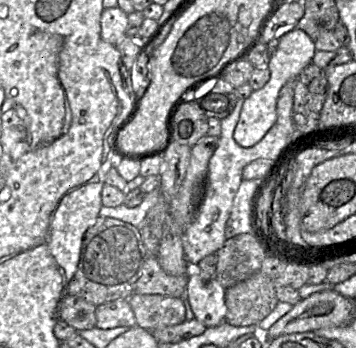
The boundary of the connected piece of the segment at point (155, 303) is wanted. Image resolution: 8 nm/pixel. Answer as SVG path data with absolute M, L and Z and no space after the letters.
M133 293L129 303L136 317L136 325L148 331L178 325L186 320L182 298Z

